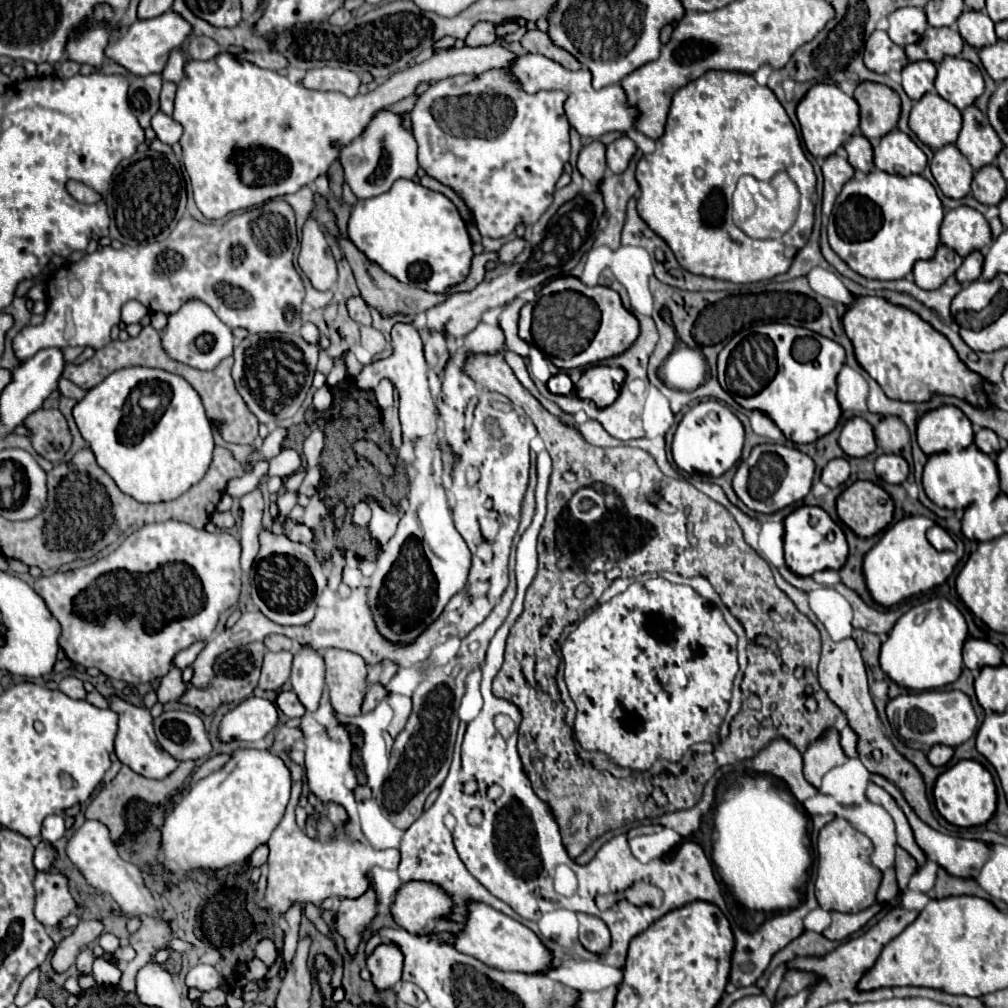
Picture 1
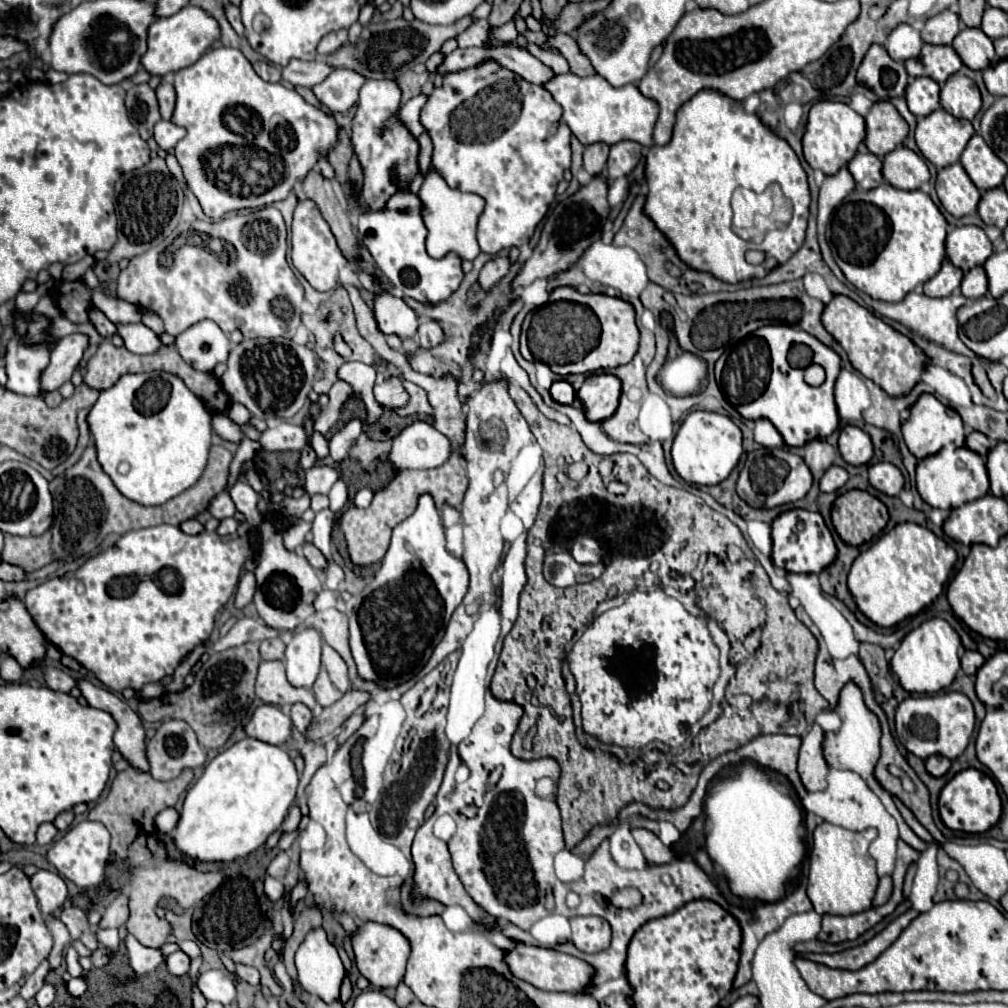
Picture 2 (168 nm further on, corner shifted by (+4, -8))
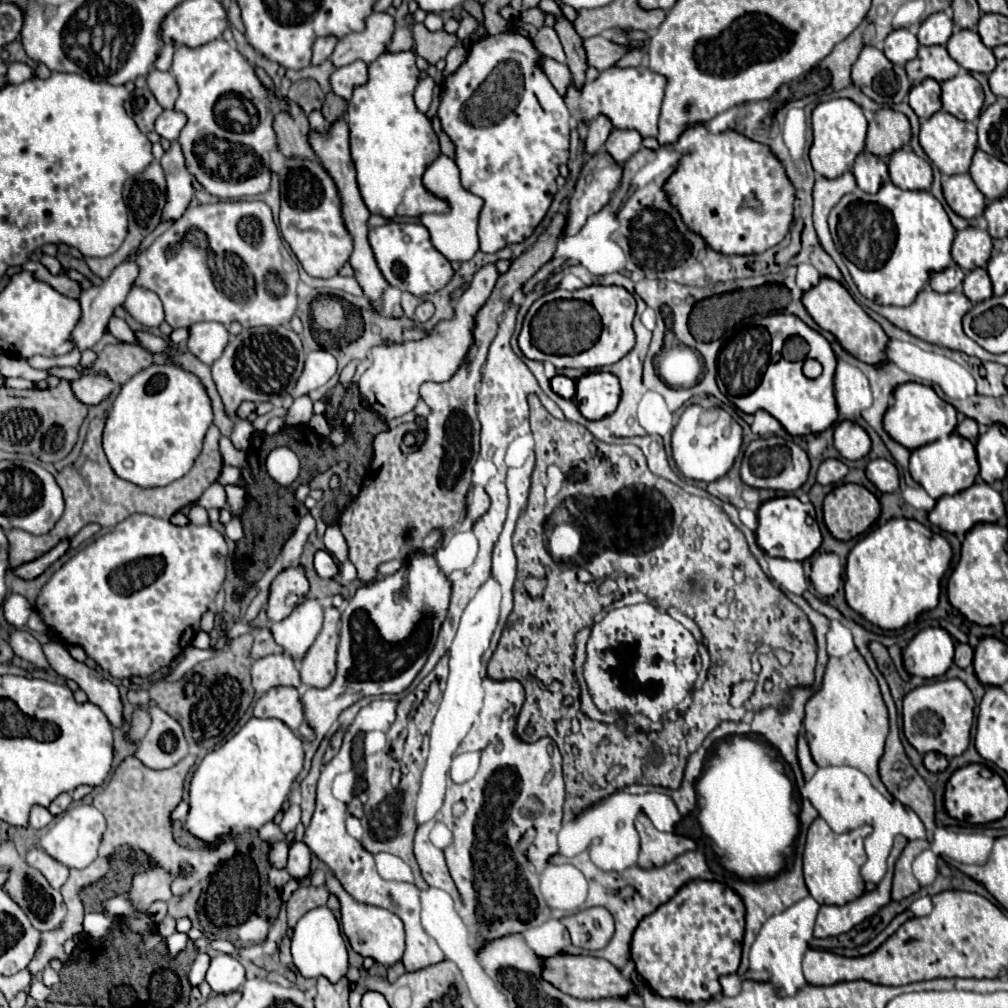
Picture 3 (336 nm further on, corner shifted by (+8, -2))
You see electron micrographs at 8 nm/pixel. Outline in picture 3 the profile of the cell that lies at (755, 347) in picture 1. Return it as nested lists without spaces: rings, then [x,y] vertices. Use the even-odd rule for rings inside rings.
[[[772,314],[762,318],[758,324],[746,328],[744,332],[736,334],[718,354],[718,376],[717,384],[719,388],[724,388],[724,394],[730,402],[734,402],[742,412],[746,414],[754,414],[756,410],[766,410],[770,412],[792,436],[804,436],[804,434],[814,434],[814,432],[824,432],[826,428],[830,428],[838,418],[838,410],[836,400],[834,400],[834,370],[836,370],[837,358],[828,344],[828,340],[812,330],[810,326],[806,326],[798,316],[794,314]],[[788,336],[802,336],[808,346],[808,358],[818,360],[822,364],[822,374],[814,380],[806,378],[802,372],[804,362],[786,362],[780,354],[780,342],[784,342]]]

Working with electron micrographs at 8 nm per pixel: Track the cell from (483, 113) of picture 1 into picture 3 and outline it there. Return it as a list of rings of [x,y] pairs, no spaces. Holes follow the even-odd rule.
[[[508,30],[474,42],[462,66],[444,78],[438,116],[444,132],[456,144],[456,166],[460,168],[462,186],[484,200],[478,228],[482,252],[498,252],[504,246],[524,242],[534,232],[556,194],[558,164],[568,162],[570,112],[540,68],[540,60],[542,54],[528,36]]]

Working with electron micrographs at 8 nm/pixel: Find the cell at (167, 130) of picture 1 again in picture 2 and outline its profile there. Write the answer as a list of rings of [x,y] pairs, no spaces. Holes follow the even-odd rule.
[[[160,120],[160,122],[154,126],[154,140],[156,140],[158,146],[160,146],[162,150],[166,150],[166,152],[172,150],[172,148],[178,144],[178,140],[184,138],[184,134],[186,134],[184,128],[180,128],[180,126],[172,124],[172,122],[166,122],[166,120]]]

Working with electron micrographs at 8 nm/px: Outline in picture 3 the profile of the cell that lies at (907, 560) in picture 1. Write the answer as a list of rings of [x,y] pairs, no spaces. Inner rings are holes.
[[[894,518],[870,530],[848,554],[846,602],[882,630],[898,630],[914,622],[922,612],[934,610],[940,596],[940,580],[952,560],[952,546],[926,526],[908,518]]]

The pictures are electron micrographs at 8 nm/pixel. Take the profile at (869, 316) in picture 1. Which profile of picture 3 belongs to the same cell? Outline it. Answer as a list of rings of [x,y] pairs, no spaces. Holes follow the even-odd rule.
[[[824,276],[816,286],[812,286],[808,292],[804,292],[802,302],[804,302],[808,314],[812,316],[812,320],[822,330],[832,332],[844,350],[848,350],[850,354],[854,354],[856,358],[860,358],[862,362],[868,362],[868,364],[878,364],[878,362],[886,360],[884,344],[888,342],[888,336],[884,334],[880,324],[874,322],[862,310],[862,306],[854,302],[854,298],[848,294],[848,290],[840,282]]]

